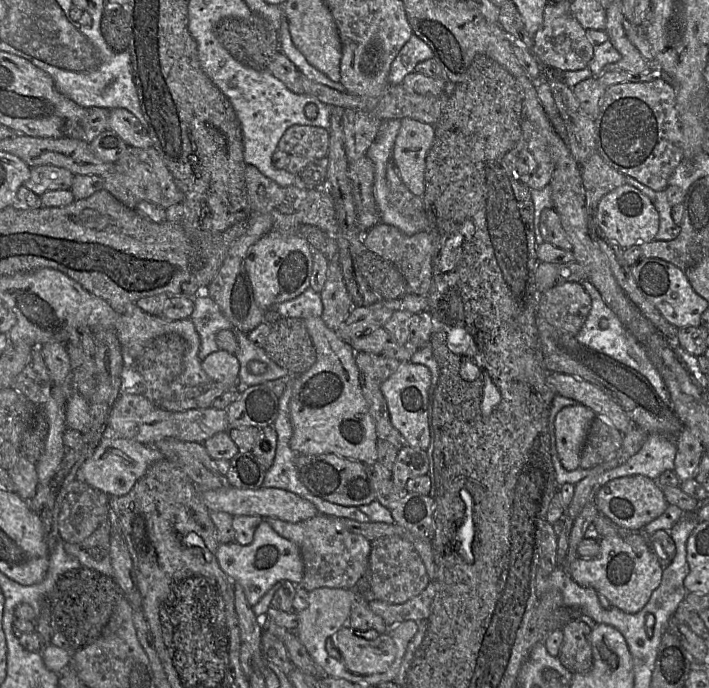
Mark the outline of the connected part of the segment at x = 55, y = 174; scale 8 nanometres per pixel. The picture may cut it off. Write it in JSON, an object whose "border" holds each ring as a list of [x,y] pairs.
{"border":[[[53,165],[31,168],[31,175],[23,184],[26,188],[41,196],[53,190],[71,190],[75,175],[69,170]]]}

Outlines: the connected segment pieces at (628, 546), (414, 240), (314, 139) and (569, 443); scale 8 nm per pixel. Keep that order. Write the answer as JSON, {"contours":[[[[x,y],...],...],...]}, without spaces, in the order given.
{"contours":[[[[636,532],[626,537],[603,536],[599,542],[599,555],[589,560],[576,558],[568,564],[568,573],[579,585],[593,588],[605,596],[614,607],[629,614],[640,612],[659,587],[664,569],[652,552],[647,538],[643,532]]],[[[379,223],[363,235],[364,247],[391,262],[402,273],[409,293],[426,295],[432,284],[433,240],[428,231],[406,235],[398,228]]],[[[310,125],[290,126],[278,143],[278,149],[313,162],[325,161],[329,148],[329,131]]],[[[577,403],[558,412],[554,421],[557,455],[562,466],[569,471],[580,467],[580,458],[590,425],[597,415]]]]}

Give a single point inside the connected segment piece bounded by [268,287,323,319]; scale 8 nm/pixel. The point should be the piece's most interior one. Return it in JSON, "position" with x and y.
{"position":[308,304]}

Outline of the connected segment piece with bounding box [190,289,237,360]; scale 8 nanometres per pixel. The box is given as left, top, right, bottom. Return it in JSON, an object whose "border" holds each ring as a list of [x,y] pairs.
{"border":[[[206,289],[194,297],[194,309],[190,316],[200,337],[198,357],[203,360],[219,349],[216,334],[221,330],[237,330],[222,314],[218,305],[207,295]]]}

